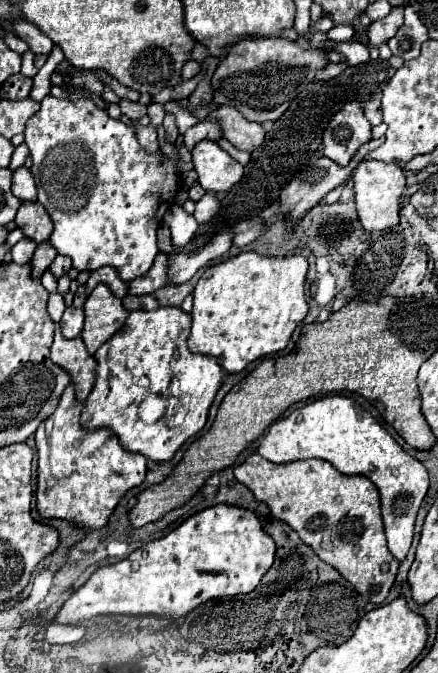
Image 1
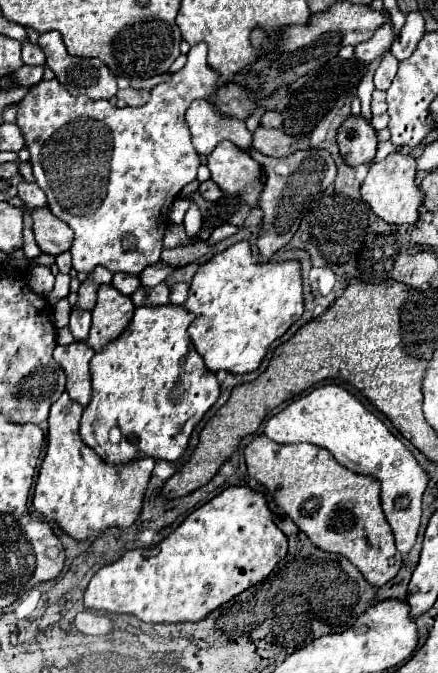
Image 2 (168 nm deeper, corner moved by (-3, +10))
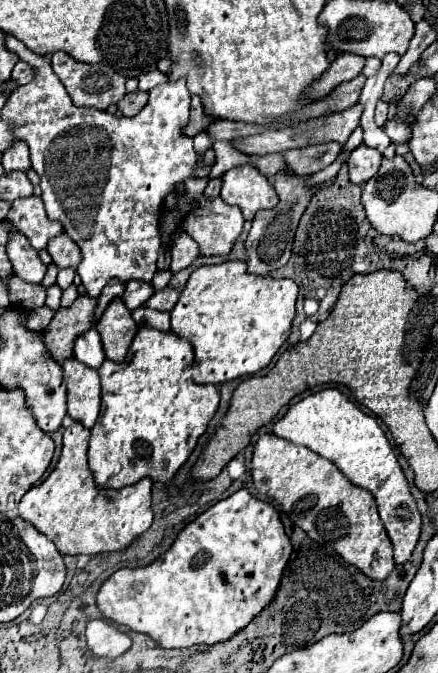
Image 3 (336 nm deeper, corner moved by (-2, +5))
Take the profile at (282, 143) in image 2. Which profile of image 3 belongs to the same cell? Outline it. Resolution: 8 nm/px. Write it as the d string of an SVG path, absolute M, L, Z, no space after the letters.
M320 143L306 149L290 149L286 151L286 163L290 165L290 169L294 169L296 175L310 175L334 163L340 151L342 145L338 143Z

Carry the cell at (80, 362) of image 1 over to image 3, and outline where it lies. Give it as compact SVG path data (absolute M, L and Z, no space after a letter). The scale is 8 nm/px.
M68 359L62 365L64 383L68 389L68 415L82 423L86 429L98 419L100 413L100 377L96 369L82 365L76 359Z

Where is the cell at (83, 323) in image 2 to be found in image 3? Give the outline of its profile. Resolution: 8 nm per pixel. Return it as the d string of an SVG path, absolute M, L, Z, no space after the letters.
M94 327L82 337L78 337L78 343L74 343L74 357L92 369L100 369L106 355L102 349L100 333Z

